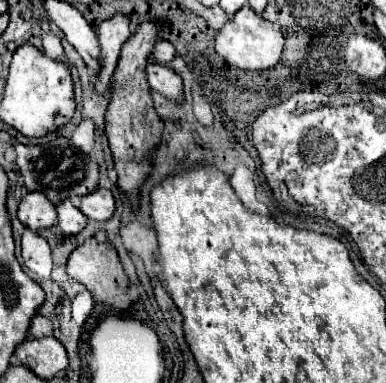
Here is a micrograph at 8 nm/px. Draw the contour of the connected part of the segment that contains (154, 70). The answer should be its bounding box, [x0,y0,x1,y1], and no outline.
[148,59,184,103]

